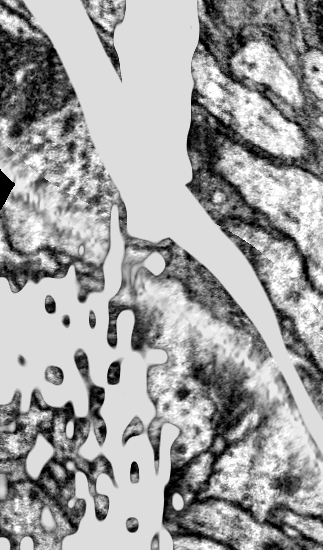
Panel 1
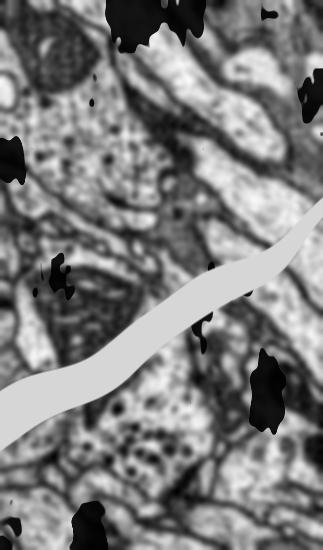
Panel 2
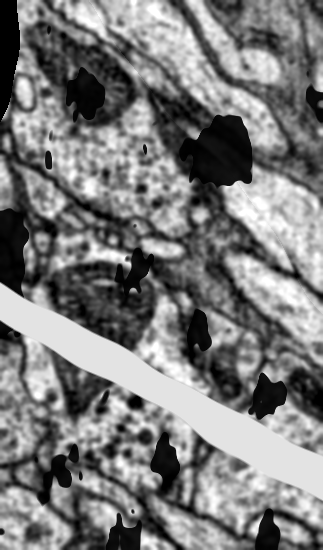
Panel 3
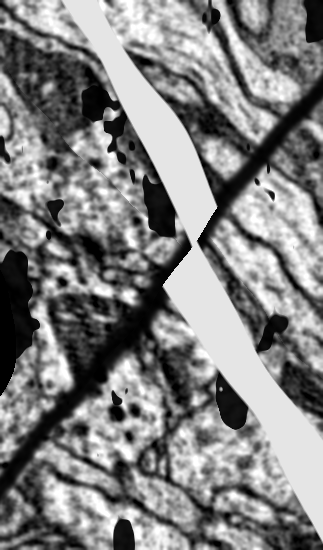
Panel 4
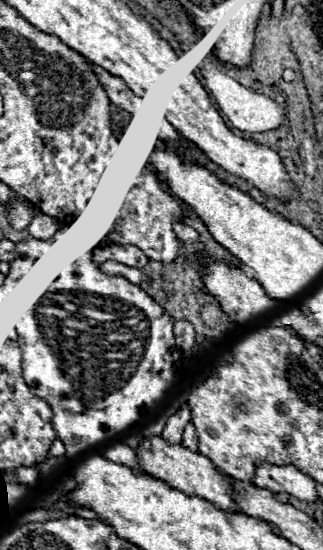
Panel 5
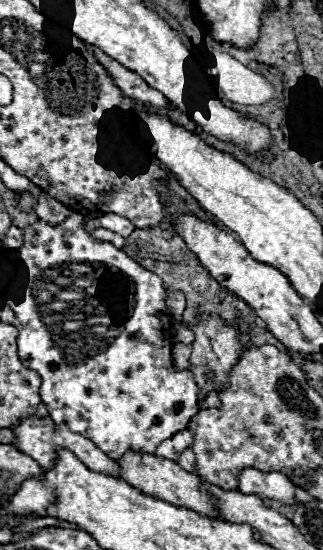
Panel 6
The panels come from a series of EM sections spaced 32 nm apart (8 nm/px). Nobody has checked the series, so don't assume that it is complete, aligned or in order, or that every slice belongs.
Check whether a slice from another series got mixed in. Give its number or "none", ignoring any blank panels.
none

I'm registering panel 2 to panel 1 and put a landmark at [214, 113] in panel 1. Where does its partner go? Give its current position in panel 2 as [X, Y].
[202, 117]

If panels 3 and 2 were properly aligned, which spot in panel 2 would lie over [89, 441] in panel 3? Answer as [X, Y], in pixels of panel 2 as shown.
[103, 440]

